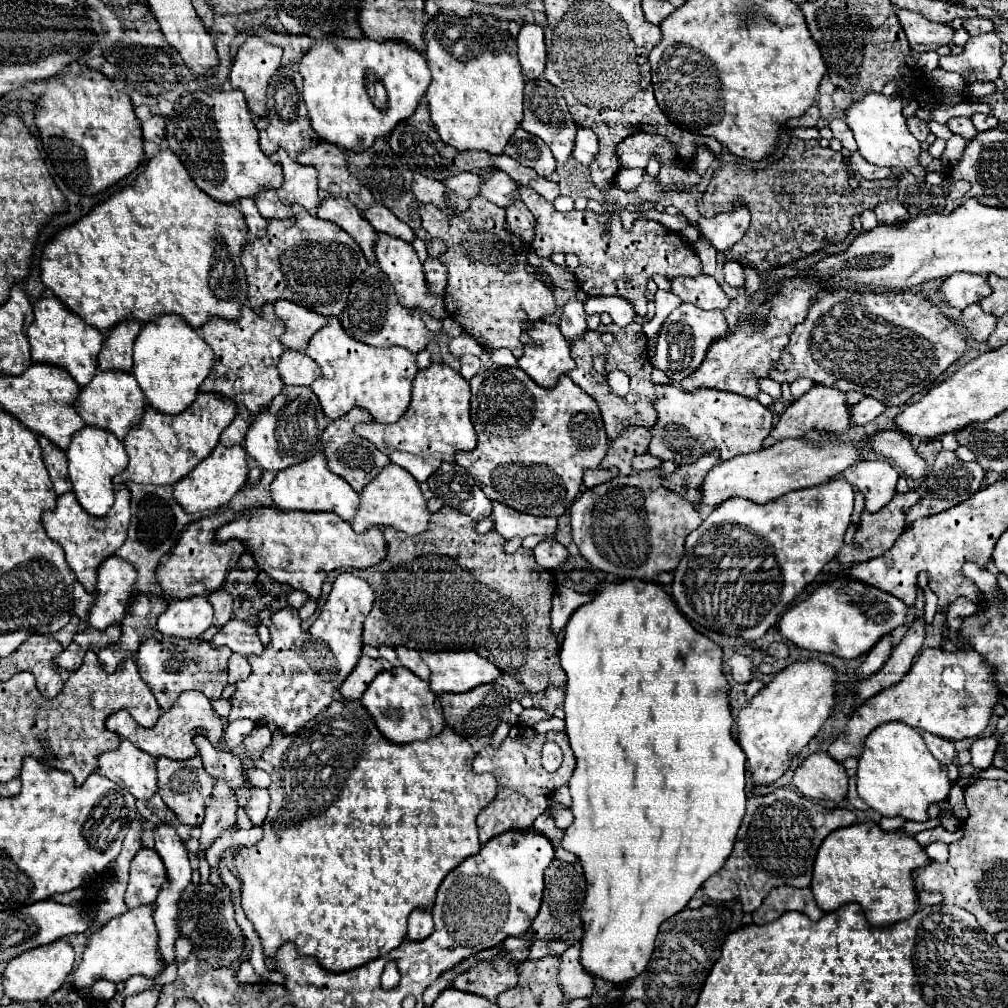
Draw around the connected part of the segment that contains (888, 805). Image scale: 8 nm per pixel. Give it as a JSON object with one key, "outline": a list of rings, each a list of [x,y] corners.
{"outline":[[[887,722],[867,736],[857,778],[857,792],[869,808],[881,816],[901,816],[911,822],[927,822],[927,808],[935,802],[945,802],[951,790],[947,768],[933,758],[921,734],[901,722]]]}

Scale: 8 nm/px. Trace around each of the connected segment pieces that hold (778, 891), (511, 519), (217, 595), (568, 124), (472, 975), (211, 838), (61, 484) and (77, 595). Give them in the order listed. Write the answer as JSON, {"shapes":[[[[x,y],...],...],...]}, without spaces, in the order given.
{"shapes":[[[[777,886],[769,892],[763,904],[753,912],[755,924],[767,924],[777,920],[785,912],[803,912],[811,920],[819,920],[825,912],[817,906],[813,892],[809,888],[793,888],[793,886]]],[[[493,504],[493,520],[495,520],[495,530],[505,538],[525,538],[531,534],[541,534],[541,536],[553,536],[557,530],[557,518],[541,518],[541,516],[529,516],[529,514],[519,514],[511,510],[509,506],[503,504]]],[[[223,588],[215,590],[209,596],[209,602],[215,608],[215,620],[213,620],[213,624],[219,626],[219,628],[225,626],[231,620],[231,612],[233,612],[233,598],[231,598],[231,594],[227,594]]],[[[539,78],[535,82],[527,82],[525,84],[525,104],[523,106],[525,106],[525,116],[523,116],[521,128],[527,130],[529,134],[539,136],[549,146],[549,150],[553,152],[553,158],[557,162],[565,164],[571,158],[571,152],[573,152],[577,122],[573,120],[561,92],[553,84],[549,84],[545,78]]],[[[497,948],[495,958],[479,962],[467,972],[453,978],[453,986],[457,990],[483,996],[491,1002],[501,992],[515,986],[515,982],[517,982],[517,964],[507,962],[507,958],[503,958],[501,954],[501,948]]],[[[215,782],[213,796],[207,802],[205,810],[205,822],[201,824],[201,852],[209,850],[211,844],[225,832],[225,830],[237,830],[235,826],[235,810],[239,808],[237,796],[223,786],[223,782]]],[[[39,436],[39,446],[43,450],[43,460],[45,460],[45,466],[49,470],[49,476],[51,476],[51,482],[53,482],[57,496],[71,492],[73,486],[71,486],[71,480],[67,474],[67,456],[63,454],[63,450],[59,450],[55,444],[51,444],[43,436]]],[[[74,582],[73,586],[75,614],[81,618],[81,622],[85,622],[85,618],[89,614],[89,608],[95,602],[96,594],[85,592],[85,588],[79,582]]]]}

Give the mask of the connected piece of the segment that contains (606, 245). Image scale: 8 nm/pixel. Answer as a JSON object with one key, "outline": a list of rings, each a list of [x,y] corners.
{"outline":[[[519,186],[519,196],[521,202],[533,212],[537,226],[535,226],[535,240],[533,240],[533,250],[537,256],[551,256],[555,252],[573,252],[579,256],[579,268],[575,268],[575,280],[579,288],[589,294],[589,296],[621,296],[629,300],[637,316],[647,316],[647,280],[651,280],[655,274],[665,276],[667,280],[679,278],[679,276],[699,276],[701,274],[701,260],[693,252],[693,248],[685,242],[683,236],[677,232],[671,232],[663,228],[659,222],[647,220],[647,218],[637,218],[633,228],[627,232],[623,230],[621,218],[619,216],[607,216],[607,214],[595,214],[591,210],[571,210],[571,212],[557,212],[551,202],[547,202],[543,196],[535,194],[535,190],[527,186]]]}

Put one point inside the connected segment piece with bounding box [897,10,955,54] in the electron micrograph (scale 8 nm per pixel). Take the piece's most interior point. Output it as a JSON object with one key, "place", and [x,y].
{"place":[923,35]}

